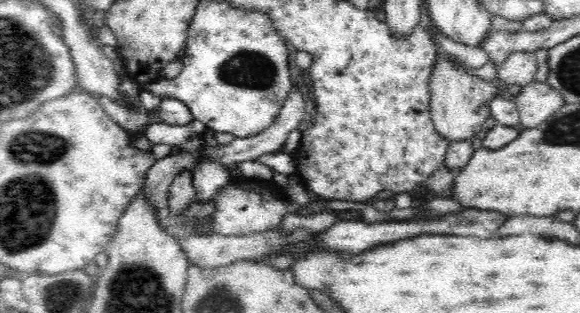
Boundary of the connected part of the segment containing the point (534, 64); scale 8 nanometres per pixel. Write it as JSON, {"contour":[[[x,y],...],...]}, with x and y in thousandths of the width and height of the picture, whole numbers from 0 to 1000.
{"contour":[[[895,163],[879,173],[879,182],[857,217],[857,246],[879,275],[903,278],[924,259],[928,198],[922,166]]]}

